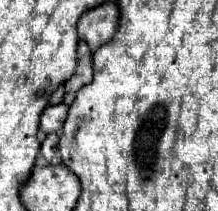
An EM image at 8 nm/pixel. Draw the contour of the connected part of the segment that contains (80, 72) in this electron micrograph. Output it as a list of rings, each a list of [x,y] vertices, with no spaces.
[[[84,41],[78,43],[78,67],[74,71],[74,75],[66,81],[66,95],[64,95],[64,103],[72,105],[76,91],[86,85],[92,79],[92,53],[88,49],[88,45]]]

